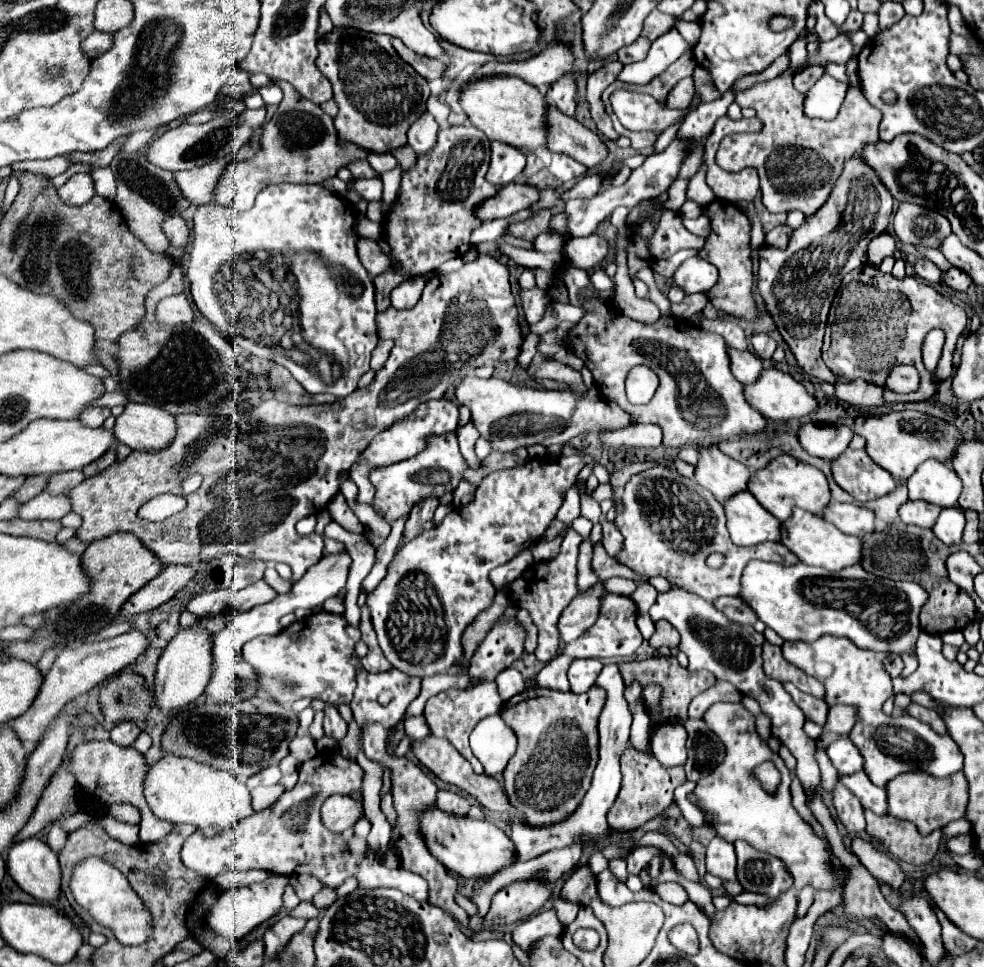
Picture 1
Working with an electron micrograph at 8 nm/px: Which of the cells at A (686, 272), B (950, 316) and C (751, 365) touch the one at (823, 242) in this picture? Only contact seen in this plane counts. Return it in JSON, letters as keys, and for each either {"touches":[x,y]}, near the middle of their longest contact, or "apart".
{"A":"apart","B":{"touches":[839,288]},"C":"apart"}

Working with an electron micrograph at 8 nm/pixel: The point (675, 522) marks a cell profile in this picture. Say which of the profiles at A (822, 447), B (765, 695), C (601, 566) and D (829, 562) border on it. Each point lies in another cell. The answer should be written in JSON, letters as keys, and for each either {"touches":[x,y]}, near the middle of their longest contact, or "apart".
{"A":"apart","B":{"touches":[692,592]},"C":{"touches":[626,566]},"D":{"touches":[789,551]}}

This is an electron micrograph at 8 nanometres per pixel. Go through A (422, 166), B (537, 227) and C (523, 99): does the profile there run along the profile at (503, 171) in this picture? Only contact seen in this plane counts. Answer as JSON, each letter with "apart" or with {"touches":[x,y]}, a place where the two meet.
{"A":{"touches":[488,168]},"B":"apart","C":{"touches":[510,144]}}

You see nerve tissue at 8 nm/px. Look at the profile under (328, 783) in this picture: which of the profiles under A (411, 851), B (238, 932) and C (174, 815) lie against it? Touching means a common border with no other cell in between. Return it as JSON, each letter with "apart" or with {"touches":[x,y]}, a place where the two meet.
{"A":{"touches":[420,876]},"B":{"touches":[280,874]},"C":{"touches":[226,829]}}

